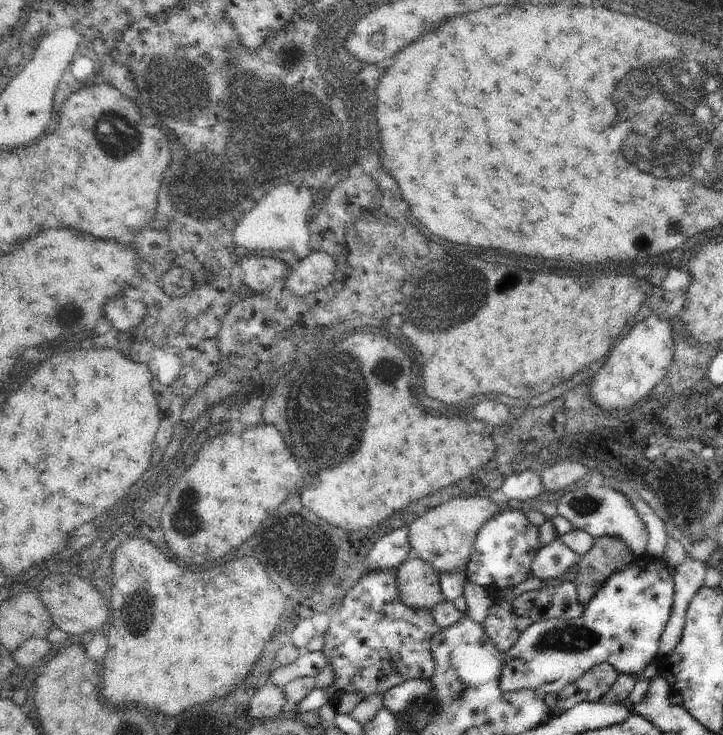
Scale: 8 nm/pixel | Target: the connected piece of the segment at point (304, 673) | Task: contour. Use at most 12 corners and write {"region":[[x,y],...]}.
{"region":[[323,652],[299,658],[263,676],[263,682],[285,688],[295,678],[315,678],[325,668]]}

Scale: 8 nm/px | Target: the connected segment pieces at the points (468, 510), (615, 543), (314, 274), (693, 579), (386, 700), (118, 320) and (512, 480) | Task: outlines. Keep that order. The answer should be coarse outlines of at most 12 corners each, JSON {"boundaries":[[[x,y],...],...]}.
{"boundaries":[[[455,498],[409,528],[407,560],[463,574],[489,498]],[[595,538],[577,562],[577,602],[585,608],[605,580],[635,554],[619,538]],[[311,252],[283,278],[293,296],[303,298],[331,284],[333,258]],[[705,562],[673,570],[675,596],[657,658],[679,644],[689,602],[703,588]],[[407,680],[383,694],[383,708],[403,716],[433,690],[431,680]],[[127,298],[107,302],[103,314],[115,330],[131,332],[147,306]],[[541,474],[509,476],[501,492],[509,500],[531,502],[545,494]]]}

